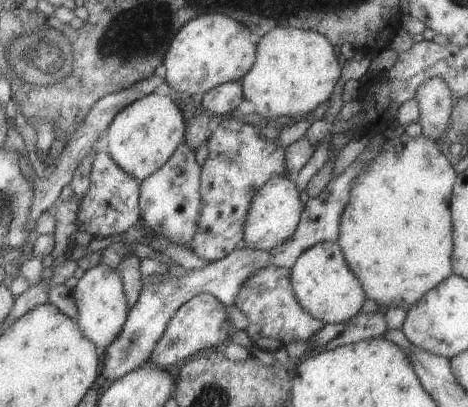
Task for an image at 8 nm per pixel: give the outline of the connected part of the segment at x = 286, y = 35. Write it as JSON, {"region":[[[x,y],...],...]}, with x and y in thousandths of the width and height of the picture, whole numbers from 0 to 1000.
{"region":[[[592,64],[545,98],[549,130],[545,155],[515,192],[515,214],[519,241],[541,256],[549,283],[558,283],[566,295],[600,283],[643,287],[701,243],[724,194],[729,162],[716,140],[720,123],[692,86],[665,74]]]}

